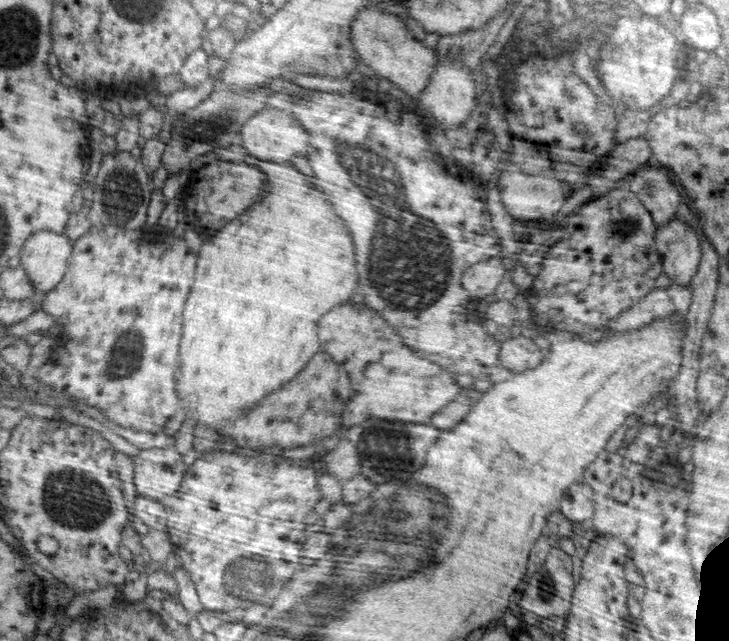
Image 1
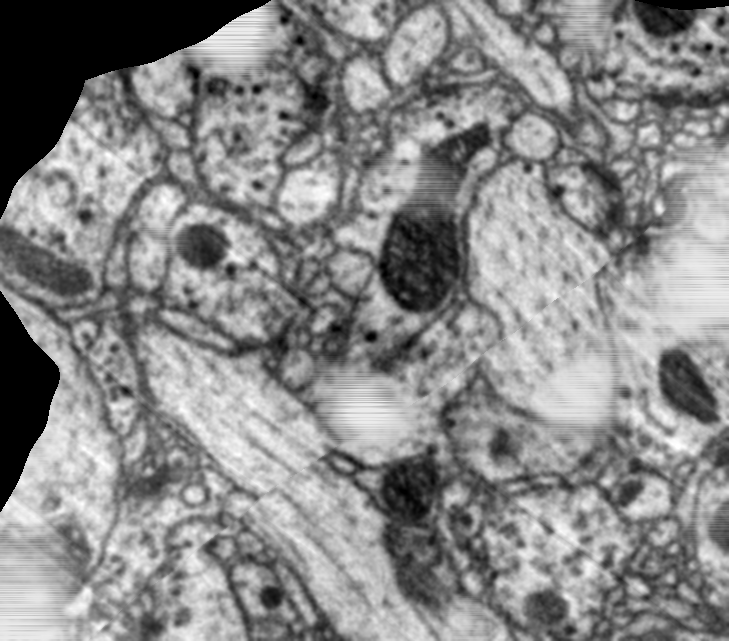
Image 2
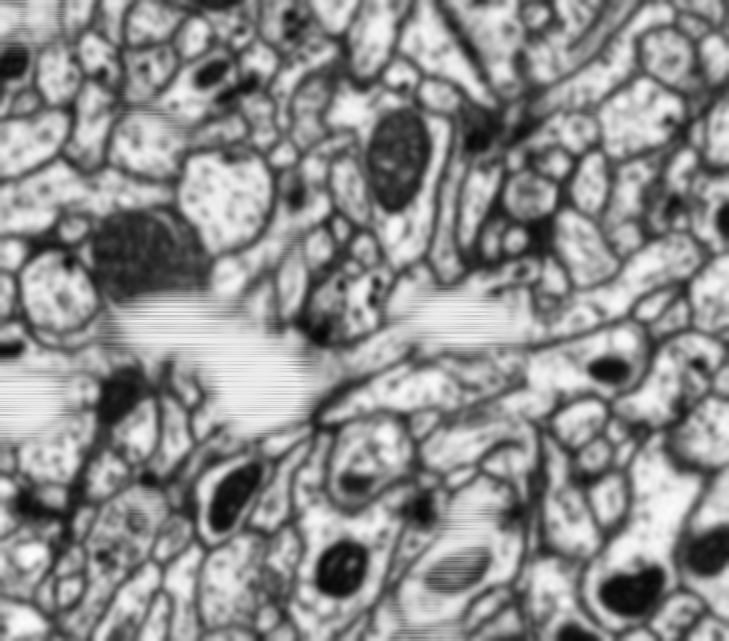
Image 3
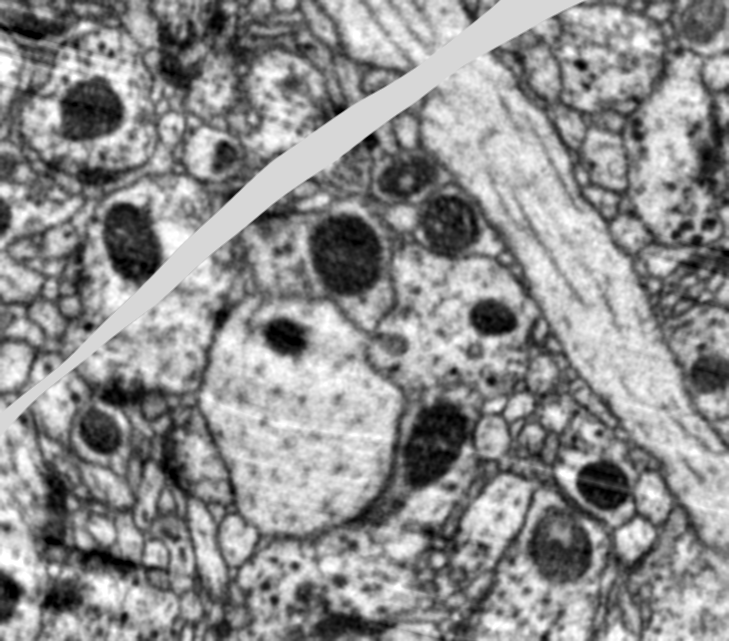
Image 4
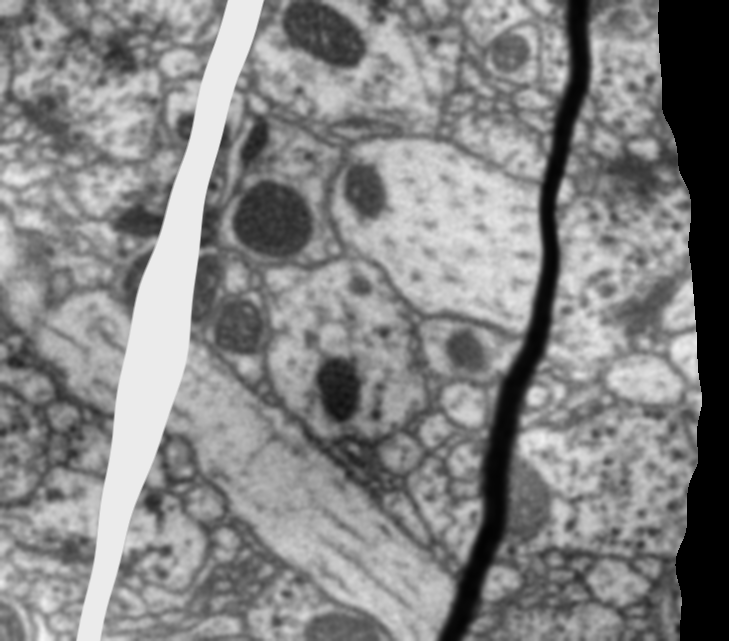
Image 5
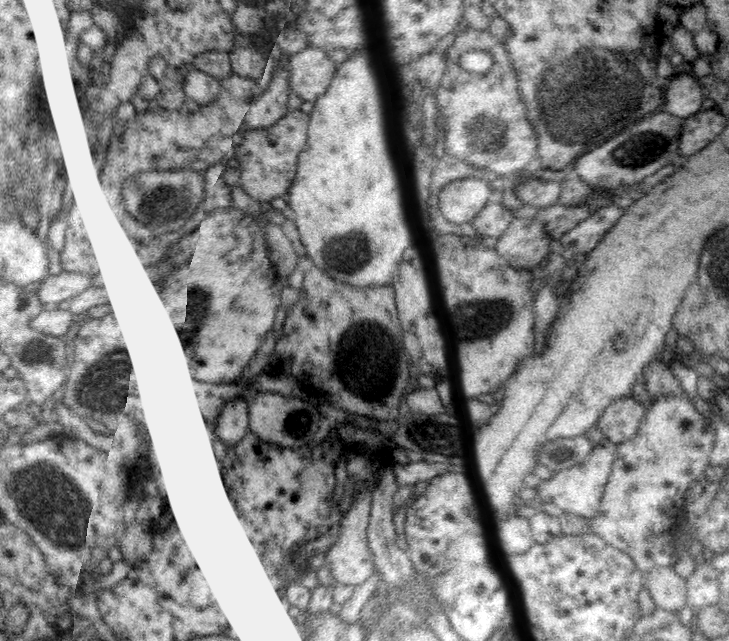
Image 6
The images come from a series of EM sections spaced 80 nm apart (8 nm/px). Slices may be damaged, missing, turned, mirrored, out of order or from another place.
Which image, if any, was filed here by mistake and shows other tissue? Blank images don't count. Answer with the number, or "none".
3

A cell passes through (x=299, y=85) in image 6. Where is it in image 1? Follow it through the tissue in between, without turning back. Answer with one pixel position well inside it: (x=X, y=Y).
(x=273, y=136)

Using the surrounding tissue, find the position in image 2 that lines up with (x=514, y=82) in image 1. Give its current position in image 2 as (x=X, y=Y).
(x=302, y=89)

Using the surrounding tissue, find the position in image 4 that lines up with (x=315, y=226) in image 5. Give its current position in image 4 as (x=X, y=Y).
(x=346, y=296)

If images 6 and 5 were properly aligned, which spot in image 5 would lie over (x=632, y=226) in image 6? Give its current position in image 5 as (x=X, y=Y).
(x=399, y=548)

